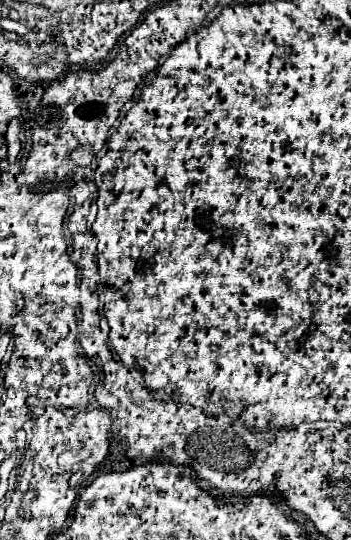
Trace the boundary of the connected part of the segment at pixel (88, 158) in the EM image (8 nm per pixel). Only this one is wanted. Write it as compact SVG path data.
M83 144L83 146L77 146L73 152L71 152L71 160L73 160L73 166L91 166L91 170L97 170L97 162L95 160L95 154L93 154L93 148L89 144Z

